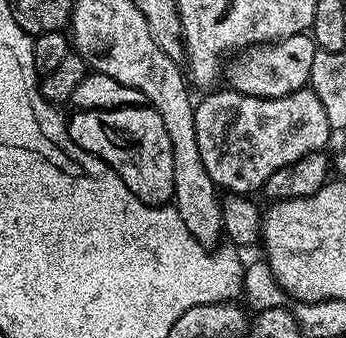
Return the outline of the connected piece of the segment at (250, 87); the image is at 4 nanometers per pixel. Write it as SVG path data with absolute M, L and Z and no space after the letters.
M311 35L287 36L275 42L253 44L235 53L236 64L227 65L231 87L237 92L258 98L282 98L294 94L300 88L309 87L310 66L314 66L314 54L318 51Z

